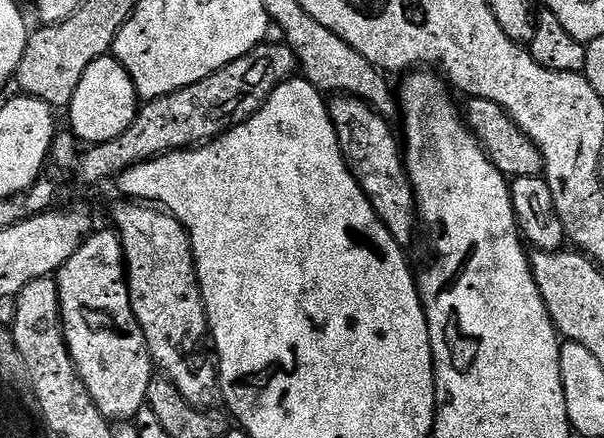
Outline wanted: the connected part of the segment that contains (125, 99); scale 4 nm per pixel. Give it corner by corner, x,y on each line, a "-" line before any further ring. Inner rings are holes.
113,56
98,58
85,68
85,76
81,76
81,84
77,84
77,92
73,92
73,100
69,107
71,113
70,133
83,144
98,144
117,140
129,124
133,124
135,115
141,109
141,99
135,91
129,72

